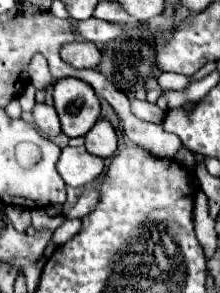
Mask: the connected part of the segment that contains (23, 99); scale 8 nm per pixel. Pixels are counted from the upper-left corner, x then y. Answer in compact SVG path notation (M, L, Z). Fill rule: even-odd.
M26 86L26 90L18 96L18 100L20 100L20 106L22 106L22 112L30 112L32 110L32 106L34 106L34 92L36 92L36 88L34 86Z

